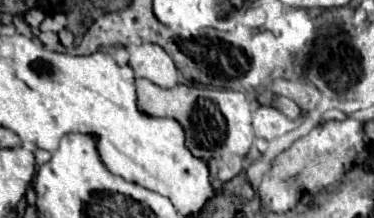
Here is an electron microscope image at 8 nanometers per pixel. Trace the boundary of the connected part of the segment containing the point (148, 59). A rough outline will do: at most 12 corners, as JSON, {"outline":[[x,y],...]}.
{"outline":[[159,44],[129,50],[137,76],[161,88],[181,82],[177,66]]}

